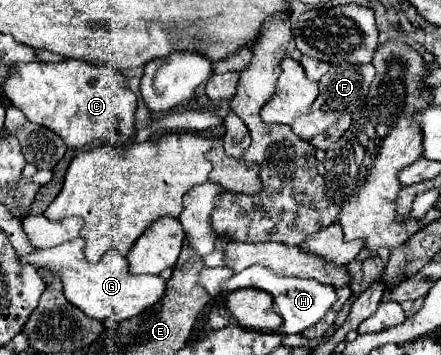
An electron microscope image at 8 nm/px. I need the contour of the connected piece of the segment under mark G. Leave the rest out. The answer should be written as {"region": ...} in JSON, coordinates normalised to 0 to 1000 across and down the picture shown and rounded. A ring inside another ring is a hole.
{"region":[[[147,679],[116,701],[79,701],[75,713],[43,724],[48,741],[66,741],[88,758],[107,758],[125,769],[143,797],[143,825],[156,854],[179,865],[197,893],[211,899],[261,899],[283,904],[315,887],[324,870],[361,848],[374,814],[374,786],[361,775],[297,775],[288,763],[288,735],[279,718],[261,707],[243,707],[224,741],[202,741],[188,713],[193,679]]]}

